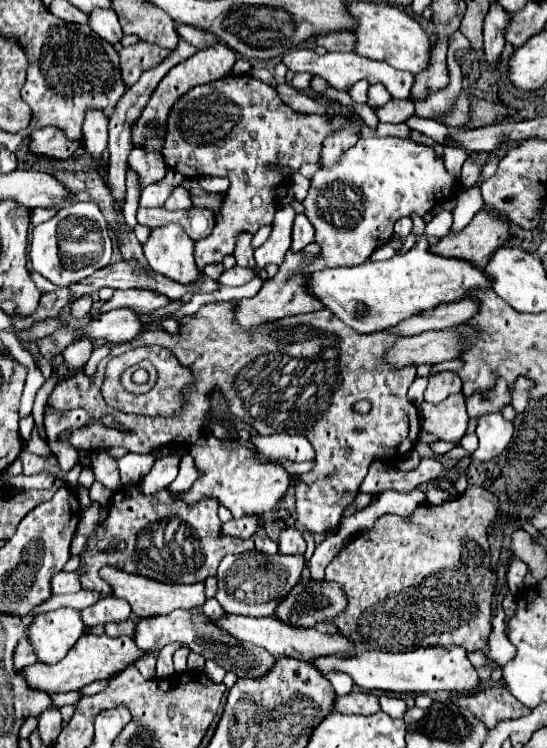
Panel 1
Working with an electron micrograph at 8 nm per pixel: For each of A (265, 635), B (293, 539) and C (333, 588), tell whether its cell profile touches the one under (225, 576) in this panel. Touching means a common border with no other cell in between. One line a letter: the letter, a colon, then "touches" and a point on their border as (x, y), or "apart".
A: touches (248, 616)
B: touches (290, 554)
C: touches (283, 598)

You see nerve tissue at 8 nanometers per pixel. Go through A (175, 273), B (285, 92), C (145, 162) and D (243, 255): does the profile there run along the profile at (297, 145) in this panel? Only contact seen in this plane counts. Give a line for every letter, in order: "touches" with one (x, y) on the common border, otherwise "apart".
A: touches (194, 258)
B: touches (291, 107)
C: touches (164, 159)
D: touches (236, 239)

